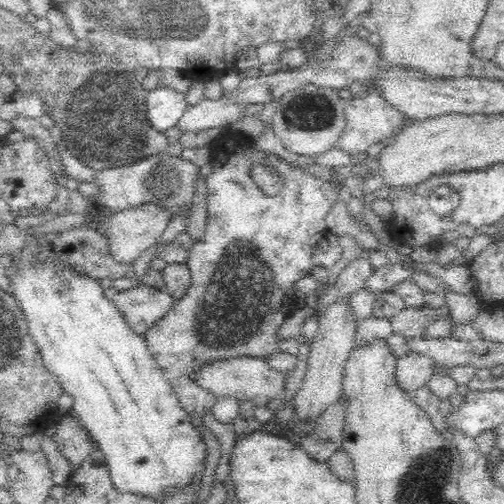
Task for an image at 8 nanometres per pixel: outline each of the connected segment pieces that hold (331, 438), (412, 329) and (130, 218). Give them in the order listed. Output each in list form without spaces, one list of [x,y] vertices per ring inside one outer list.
[[[340,396],[335,403],[317,418],[313,429],[300,438],[299,447],[314,459],[327,464],[328,457],[343,444],[343,426],[346,418],[346,396]]]
[[[406,307],[390,318],[390,324],[394,333],[403,334],[406,338],[411,339],[421,336],[421,332],[428,324],[436,322],[443,315],[444,313],[436,309],[422,311],[421,309]]]
[[[150,201],[115,213],[105,233],[112,257],[121,264],[134,264],[148,248],[160,242],[170,221],[170,209],[166,205],[154,204]]]

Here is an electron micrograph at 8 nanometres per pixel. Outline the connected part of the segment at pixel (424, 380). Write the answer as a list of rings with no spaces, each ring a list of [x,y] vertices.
[[[410,353],[396,359],[394,379],[402,391],[412,394],[430,382],[435,361],[420,353]]]

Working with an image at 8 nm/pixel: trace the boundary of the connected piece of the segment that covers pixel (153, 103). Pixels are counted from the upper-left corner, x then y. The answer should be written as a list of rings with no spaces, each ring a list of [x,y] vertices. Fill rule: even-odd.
[[[158,87],[146,94],[146,111],[150,125],[163,133],[172,133],[189,107],[186,93],[168,87]]]

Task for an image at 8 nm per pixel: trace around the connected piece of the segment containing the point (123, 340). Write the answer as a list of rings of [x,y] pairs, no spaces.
[[[13,255],[5,257],[3,260],[5,260],[5,263],[10,269],[11,284],[13,287],[12,296],[24,312],[29,325],[30,335],[34,337],[38,349],[42,353],[42,361],[44,361],[50,375],[54,376],[54,379],[61,385],[63,393],[72,397],[72,409],[78,413],[80,423],[89,430],[93,440],[98,445],[99,451],[103,454],[103,463],[106,465],[112,486],[118,492],[131,492],[132,494],[147,496],[154,500],[162,500],[176,494],[176,492],[184,490],[184,488],[190,487],[190,484],[193,484],[194,480],[202,479],[205,471],[204,464],[206,464],[206,450],[208,450],[204,443],[202,433],[200,433],[198,428],[194,427],[189,413],[180,404],[178,396],[174,393],[172,386],[165,378],[165,374],[162,373],[157,361],[154,360],[152,353],[147,347],[145,336],[139,335],[129,328],[129,325],[125,322],[118,308],[112,303],[112,300],[108,300],[104,295],[103,289],[99,284],[100,282],[78,273],[70,272],[70,269],[56,263],[36,264],[25,267],[24,269],[14,269],[14,267],[10,267],[14,260]]]

